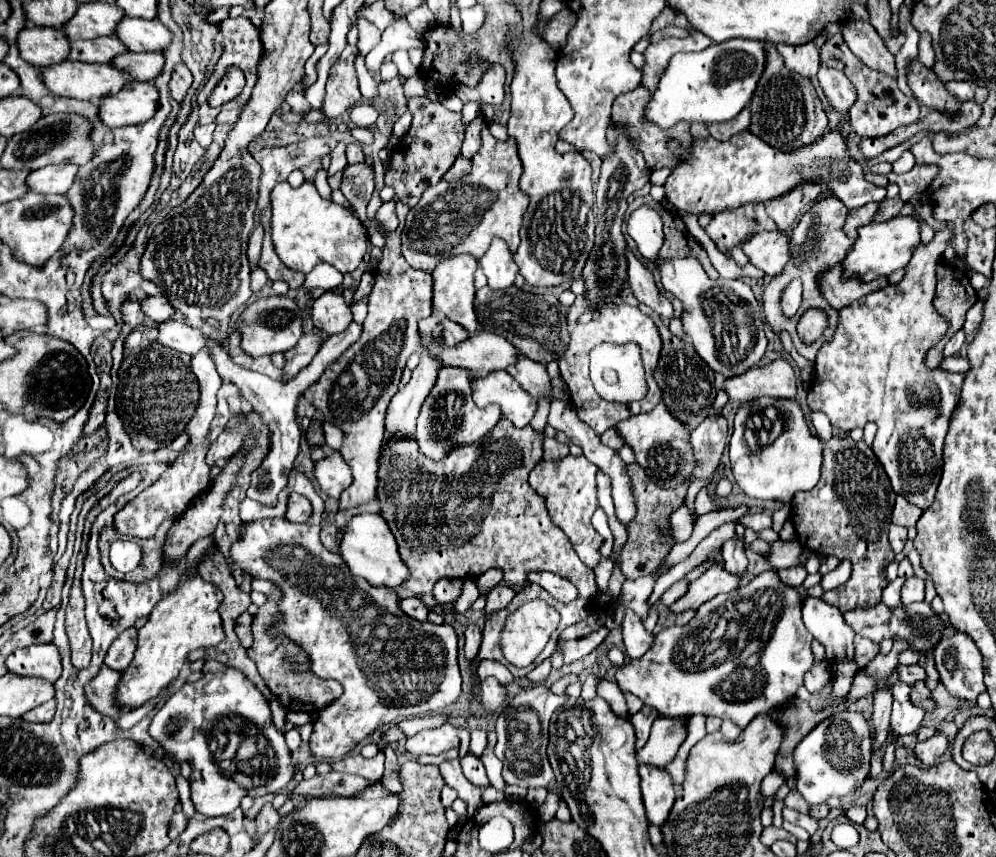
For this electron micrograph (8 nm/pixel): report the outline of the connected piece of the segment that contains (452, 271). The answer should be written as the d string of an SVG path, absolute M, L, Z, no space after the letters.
M456 255L450 257L448 261L440 261L436 265L432 277L434 277L434 297L432 297L432 307L434 311L442 313L454 323L460 323L464 329L480 329L480 323L474 313L474 271L478 269L478 261L472 255Z

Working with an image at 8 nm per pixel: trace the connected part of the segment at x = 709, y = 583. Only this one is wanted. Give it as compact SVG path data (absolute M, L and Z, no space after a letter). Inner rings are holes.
M714 563L706 573L702 573L696 581L690 583L688 593L680 601L676 601L670 609L674 613L686 611L686 609L698 609L702 603L716 597L718 593L734 591L740 585L740 581L742 577L736 577L736 573L728 573L724 565Z

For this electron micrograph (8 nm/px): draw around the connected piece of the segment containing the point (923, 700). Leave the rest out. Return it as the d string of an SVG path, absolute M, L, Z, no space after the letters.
M916 683L912 687L912 695L910 697L912 697L912 703L914 705L926 709L928 713L932 713L936 709L936 701L932 699L932 693L930 693L930 689L924 683Z

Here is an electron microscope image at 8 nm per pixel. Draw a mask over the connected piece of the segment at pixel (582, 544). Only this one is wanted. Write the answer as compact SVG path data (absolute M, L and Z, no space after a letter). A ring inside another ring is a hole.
M568 455L558 463L540 461L530 473L530 487L546 501L546 509L552 523L558 525L568 535L570 543L574 545L576 555L582 559L582 563L588 569L596 569L596 565L602 561L600 547L604 545L604 537L590 523L592 513L598 507L596 473L598 473L598 467L592 465L584 455L580 457Z

